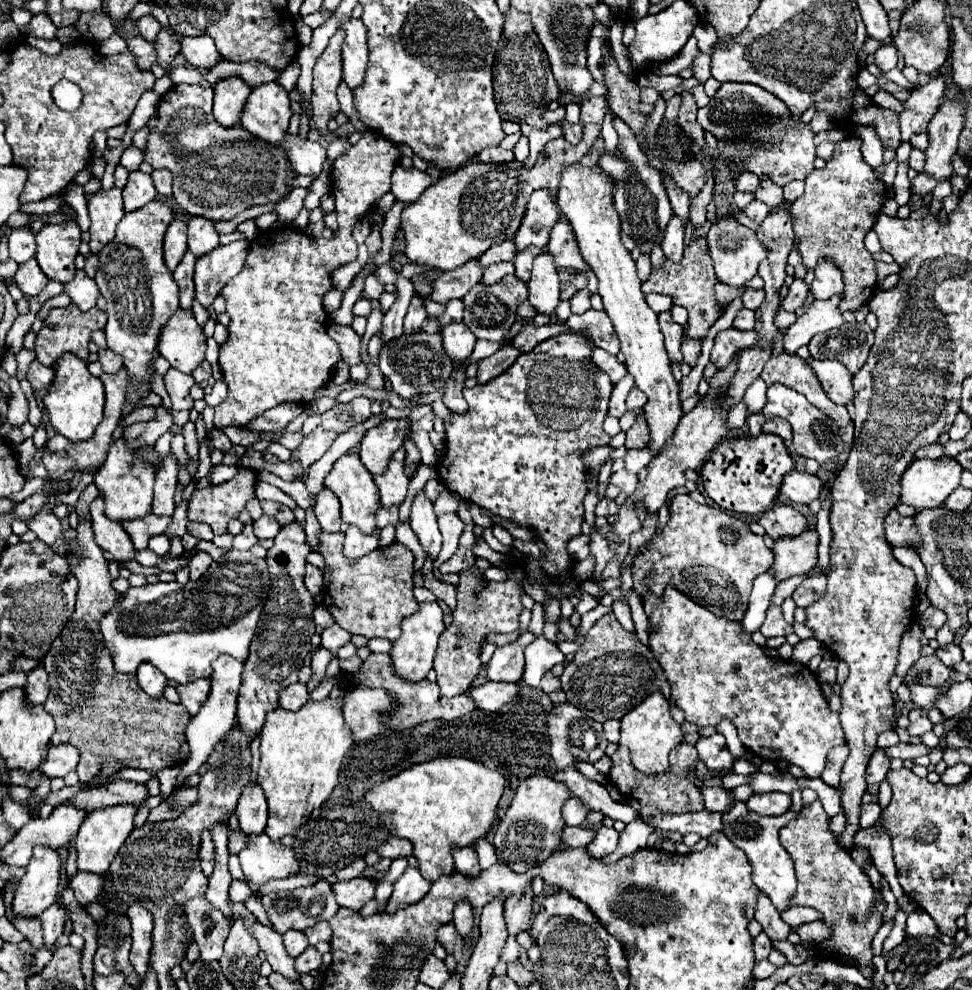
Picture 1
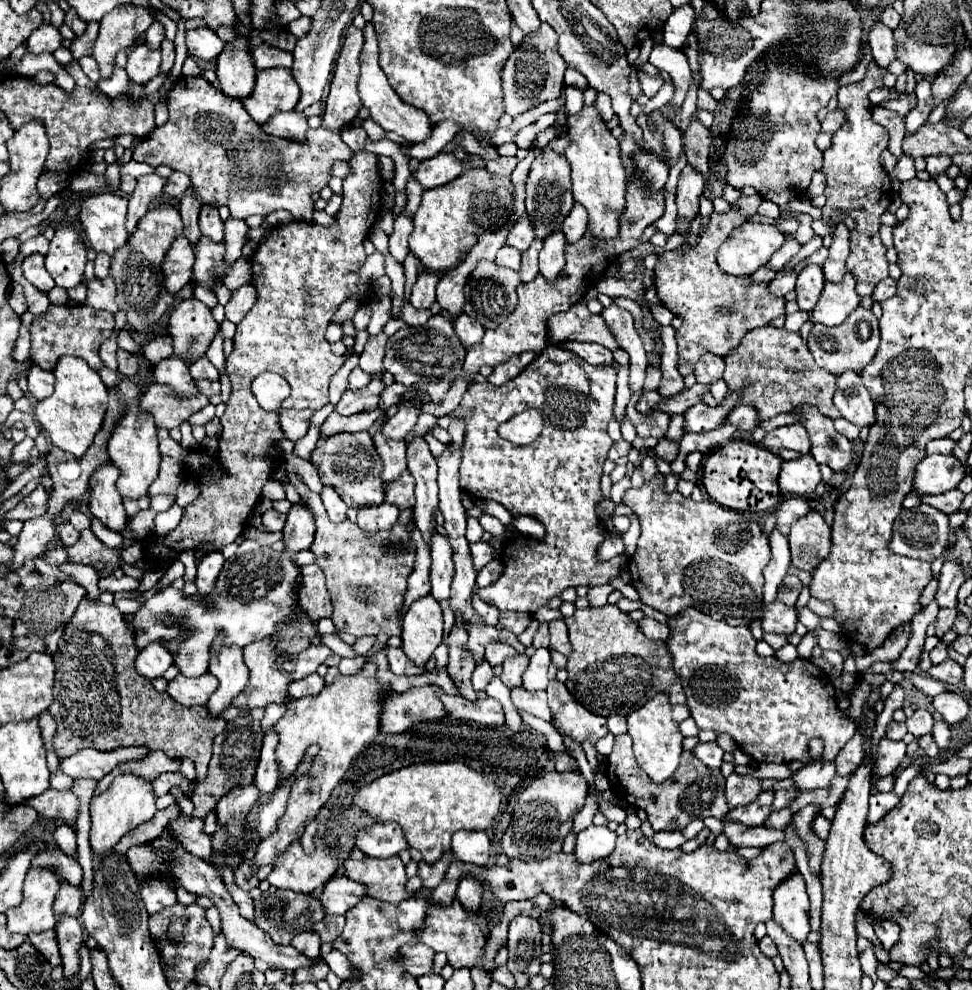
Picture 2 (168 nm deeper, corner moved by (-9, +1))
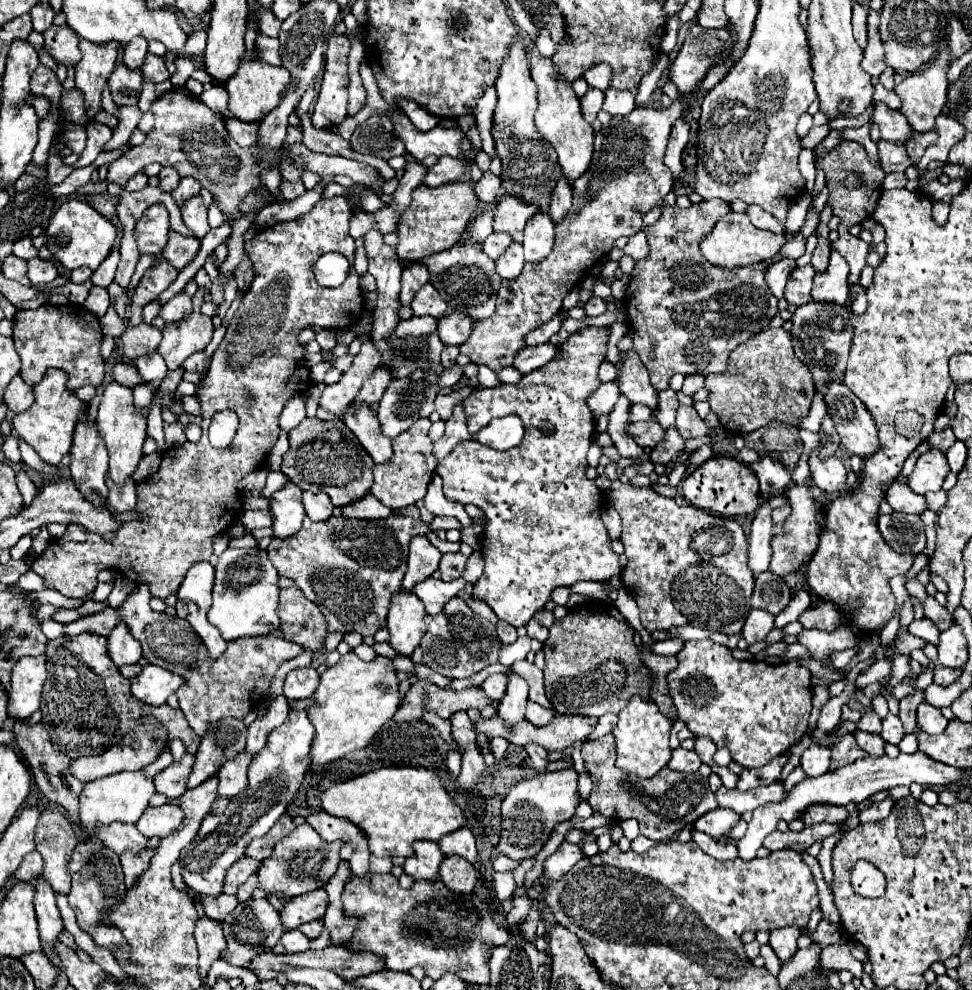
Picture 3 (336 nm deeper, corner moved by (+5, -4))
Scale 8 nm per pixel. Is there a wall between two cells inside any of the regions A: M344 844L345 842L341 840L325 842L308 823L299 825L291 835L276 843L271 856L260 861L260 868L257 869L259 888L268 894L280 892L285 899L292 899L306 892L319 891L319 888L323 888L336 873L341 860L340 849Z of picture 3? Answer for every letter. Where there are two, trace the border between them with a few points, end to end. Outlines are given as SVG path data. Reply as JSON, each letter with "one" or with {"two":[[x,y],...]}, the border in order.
{"A":"one"}

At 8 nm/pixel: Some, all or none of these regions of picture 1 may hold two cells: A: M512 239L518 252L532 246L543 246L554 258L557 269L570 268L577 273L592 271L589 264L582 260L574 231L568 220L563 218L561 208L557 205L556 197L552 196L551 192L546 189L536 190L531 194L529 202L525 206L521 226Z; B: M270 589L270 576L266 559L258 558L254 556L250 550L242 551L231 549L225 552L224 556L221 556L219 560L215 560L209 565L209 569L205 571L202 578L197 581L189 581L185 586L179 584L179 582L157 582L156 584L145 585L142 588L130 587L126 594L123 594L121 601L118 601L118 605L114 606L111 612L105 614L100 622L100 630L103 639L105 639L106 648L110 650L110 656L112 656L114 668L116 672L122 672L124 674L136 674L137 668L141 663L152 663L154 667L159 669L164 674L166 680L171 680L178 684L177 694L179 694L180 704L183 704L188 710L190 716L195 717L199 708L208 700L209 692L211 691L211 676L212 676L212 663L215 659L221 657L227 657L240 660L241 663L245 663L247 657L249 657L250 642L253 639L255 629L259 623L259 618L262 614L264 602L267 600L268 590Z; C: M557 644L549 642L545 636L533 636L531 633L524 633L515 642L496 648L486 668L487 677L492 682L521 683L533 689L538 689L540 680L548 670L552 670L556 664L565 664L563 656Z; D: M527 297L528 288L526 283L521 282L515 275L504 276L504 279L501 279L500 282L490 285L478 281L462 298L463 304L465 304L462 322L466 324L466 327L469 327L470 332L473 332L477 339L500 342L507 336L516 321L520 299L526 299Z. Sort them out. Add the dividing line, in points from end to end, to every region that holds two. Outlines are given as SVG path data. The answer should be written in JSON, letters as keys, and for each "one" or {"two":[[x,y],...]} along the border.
{"A":{"two":[[562,218],[552,226],[548,241],[544,247]]},"B":{"two":[[209,679],[200,677],[178,685]]},"C":{"two":[[536,637],[523,651],[524,666],[520,678],[521,682]]},"D":"one"}

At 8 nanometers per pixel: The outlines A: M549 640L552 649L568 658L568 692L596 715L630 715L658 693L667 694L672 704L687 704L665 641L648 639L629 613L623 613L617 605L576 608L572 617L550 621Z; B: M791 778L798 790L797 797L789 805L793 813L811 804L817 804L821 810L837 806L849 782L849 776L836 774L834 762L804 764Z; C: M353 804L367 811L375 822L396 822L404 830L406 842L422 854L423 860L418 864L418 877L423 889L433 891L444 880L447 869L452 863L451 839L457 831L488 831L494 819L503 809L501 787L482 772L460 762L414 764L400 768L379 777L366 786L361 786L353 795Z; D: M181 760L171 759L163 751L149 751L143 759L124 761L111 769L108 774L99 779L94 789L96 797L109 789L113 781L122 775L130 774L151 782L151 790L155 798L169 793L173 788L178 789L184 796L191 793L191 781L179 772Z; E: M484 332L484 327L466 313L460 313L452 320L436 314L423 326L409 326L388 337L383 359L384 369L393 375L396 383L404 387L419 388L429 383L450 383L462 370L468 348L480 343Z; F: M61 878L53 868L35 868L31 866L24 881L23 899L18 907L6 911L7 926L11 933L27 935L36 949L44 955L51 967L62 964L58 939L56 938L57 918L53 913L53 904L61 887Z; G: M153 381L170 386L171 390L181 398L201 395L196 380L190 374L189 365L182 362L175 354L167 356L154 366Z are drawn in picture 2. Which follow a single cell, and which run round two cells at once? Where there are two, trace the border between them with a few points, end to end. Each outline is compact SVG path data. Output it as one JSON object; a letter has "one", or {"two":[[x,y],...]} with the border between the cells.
{"A":{"two":[[565,618],[564,622],[571,646],[569,657]]},"B":{"two":[[836,774],[832,779],[832,785],[827,789],[818,787],[798,792]]},"C":{"two":[[450,852],[447,851],[432,864],[428,864],[423,860]]},"D":{"two":[[178,772],[161,772],[150,781]]},"E":{"two":[[452,320],[453,331],[466,350]]},"F":{"two":[[54,929],[49,928],[40,932],[32,931],[27,935]]},"G":"one"}

